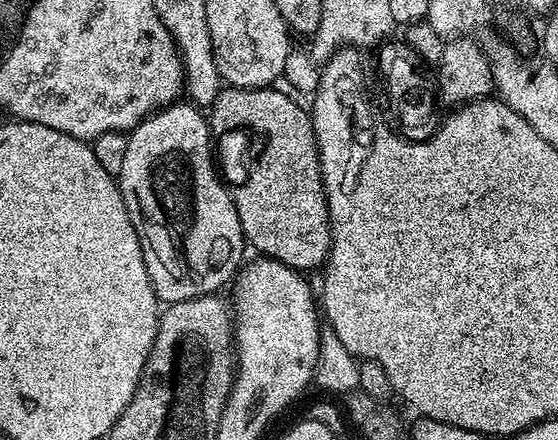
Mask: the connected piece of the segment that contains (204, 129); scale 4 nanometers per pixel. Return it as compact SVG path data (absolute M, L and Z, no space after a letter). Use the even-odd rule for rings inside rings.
M176 103L167 106L165 109L158 109L141 122L135 129L130 130L127 142L129 148L125 151L125 159L121 162L121 171L118 175L119 190L125 199L125 207L129 211L129 219L139 236L139 242L143 248L145 267L149 271L149 279L155 288L155 294L159 296L160 302L170 303L173 301L184 301L185 299L197 299L198 297L210 297L220 292L223 284L230 282L238 274L244 264L243 249L245 250L245 238L241 219L237 215L235 198L232 190L225 184L216 166L216 154L213 152L213 134L206 116L203 117L194 104Z

